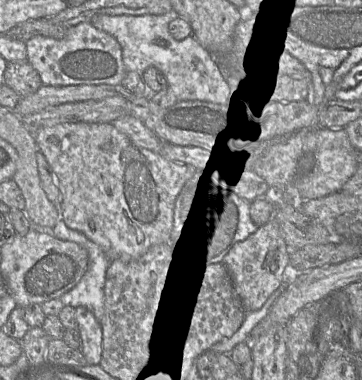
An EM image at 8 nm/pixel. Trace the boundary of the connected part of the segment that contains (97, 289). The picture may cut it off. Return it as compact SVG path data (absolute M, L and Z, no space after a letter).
M54 236L62 241L79 244L88 252L88 268L78 284L59 299L66 306L85 307L91 311L101 324L105 314L105 283L110 258L103 250L86 236L66 237Z

